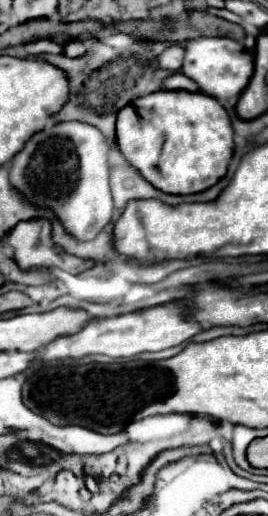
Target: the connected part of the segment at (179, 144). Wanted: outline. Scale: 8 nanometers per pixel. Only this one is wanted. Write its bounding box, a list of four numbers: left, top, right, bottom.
[116,91,232,195]

